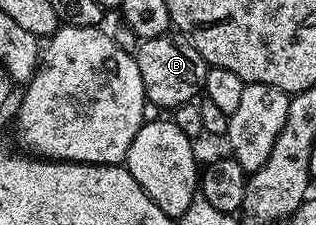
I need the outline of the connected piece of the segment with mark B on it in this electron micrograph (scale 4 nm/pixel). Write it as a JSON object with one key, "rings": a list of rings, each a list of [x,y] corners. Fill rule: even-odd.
{"rings":[[[168,32],[156,39],[142,41],[137,46],[136,60],[146,100],[151,106],[159,105],[162,109],[173,111],[182,104],[193,102],[203,92],[208,66],[200,51],[196,51],[194,44],[185,36]]]}

